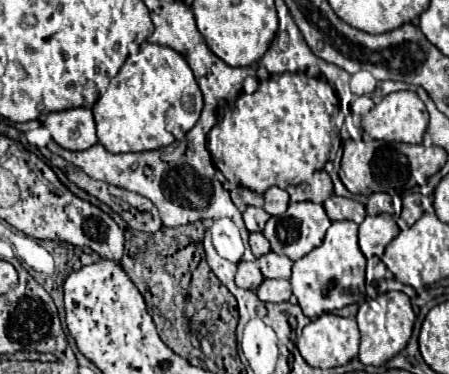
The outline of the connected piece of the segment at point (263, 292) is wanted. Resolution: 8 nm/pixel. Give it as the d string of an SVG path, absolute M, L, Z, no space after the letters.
M265 279L259 289L257 297L265 303L283 303L291 297L291 283L287 279Z

